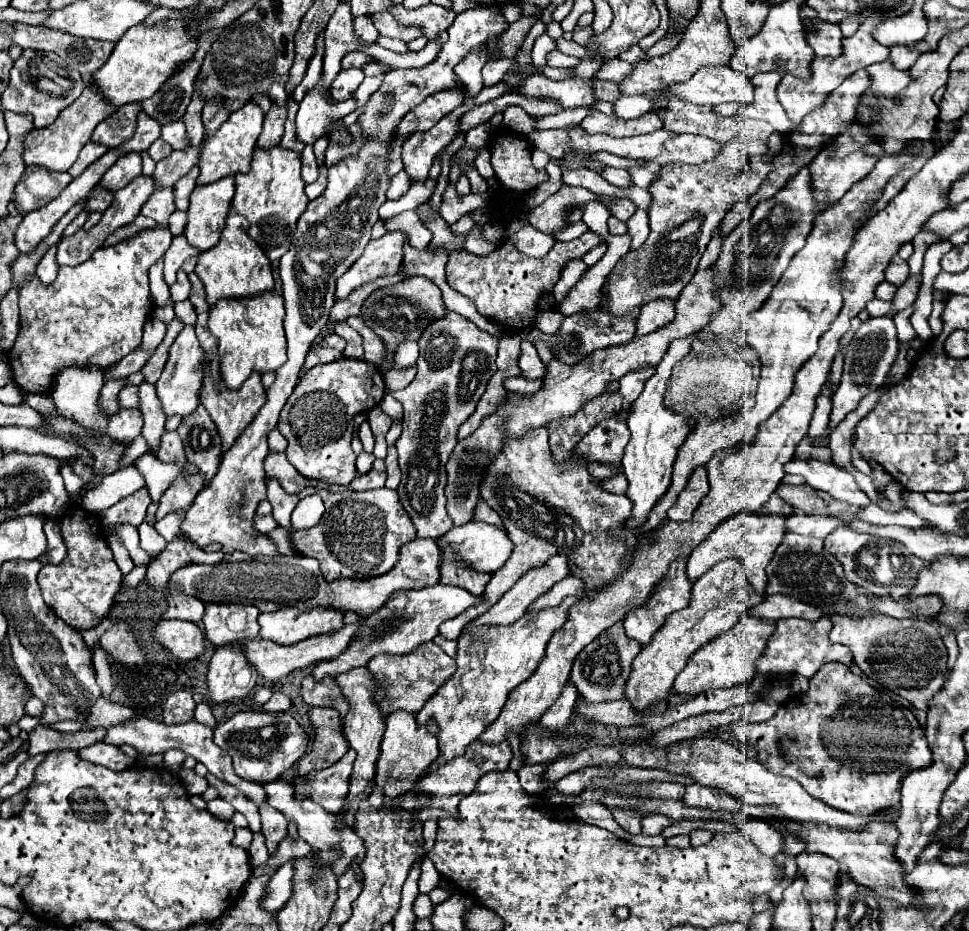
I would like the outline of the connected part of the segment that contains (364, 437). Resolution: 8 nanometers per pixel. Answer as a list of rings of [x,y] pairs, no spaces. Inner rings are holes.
[[[363,421],[361,423],[361,427],[359,427],[359,439],[361,439],[361,443],[363,443],[363,449],[367,451],[367,453],[371,453],[371,449],[373,449],[373,435],[371,435],[371,429],[369,429],[369,425],[367,425],[367,421]]]

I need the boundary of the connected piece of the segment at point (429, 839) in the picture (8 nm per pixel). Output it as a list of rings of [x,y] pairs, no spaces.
[[[427,819],[423,827],[423,839],[425,839],[425,849],[429,851],[435,843],[435,833],[437,833],[437,819]]]

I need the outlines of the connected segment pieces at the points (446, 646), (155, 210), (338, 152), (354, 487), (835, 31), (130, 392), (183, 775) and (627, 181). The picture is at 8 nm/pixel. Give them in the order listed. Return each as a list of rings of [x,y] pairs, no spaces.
[[[441,635],[437,636],[437,639],[433,639],[449,657],[457,657],[457,641],[455,639],[445,639],[445,637],[441,637]]]
[[[161,189],[161,191],[155,191],[149,201],[145,203],[145,207],[141,209],[141,215],[145,217],[151,217],[157,221],[157,225],[165,227],[167,225],[167,219],[169,215],[175,211],[173,207],[173,189]]]
[[[353,139],[349,145],[329,145],[329,149],[325,151],[325,165],[331,167],[333,163],[339,163],[345,155],[357,153],[359,149],[361,149],[361,145],[357,139]]]
[[[371,469],[369,473],[365,475],[359,475],[353,479],[353,483],[347,485],[349,491],[365,491],[365,489],[379,489],[385,485],[385,479],[387,479],[387,473],[379,473],[375,469]]]
[[[821,19],[815,21],[815,27],[819,29],[819,33],[807,37],[815,55],[817,57],[839,57],[843,53],[843,45],[841,45],[843,33],[841,33],[841,29],[833,27],[829,23],[821,23]]]
[[[127,387],[121,391],[121,409],[129,409],[129,407],[137,407],[139,405],[139,397],[137,397],[137,389],[135,387]]]
[[[191,769],[179,771],[179,779],[185,785],[185,789],[187,789],[189,795],[203,795],[207,791],[207,779],[197,777]]]
[[[605,167],[603,171],[599,171],[599,175],[601,175],[605,181],[609,181],[611,185],[617,185],[617,187],[629,187],[629,185],[633,185],[633,183],[631,183],[631,177],[629,177],[629,173],[627,173],[625,169]]]

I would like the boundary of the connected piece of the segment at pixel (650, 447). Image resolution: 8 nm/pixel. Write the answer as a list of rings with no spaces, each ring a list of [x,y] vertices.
[[[701,335],[701,337],[685,337],[685,339],[675,339],[669,345],[669,351],[665,353],[665,357],[661,359],[661,363],[657,365],[657,371],[653,377],[649,377],[645,381],[643,393],[633,401],[633,407],[629,409],[629,417],[627,417],[627,427],[631,431],[631,439],[625,447],[623,453],[623,473],[627,477],[627,491],[625,495],[631,499],[633,509],[631,509],[631,517],[625,521],[625,529],[637,529],[641,527],[647,517],[649,511],[655,507],[655,503],[667,493],[669,485],[671,485],[671,471],[673,471],[673,463],[677,459],[677,451],[681,447],[681,443],[687,439],[691,427],[685,425],[683,415],[677,415],[673,411],[669,411],[667,407],[663,407],[663,393],[667,387],[667,381],[671,377],[671,369],[677,361],[681,361],[689,351],[691,351],[691,343],[695,339],[709,339],[709,335]]]

